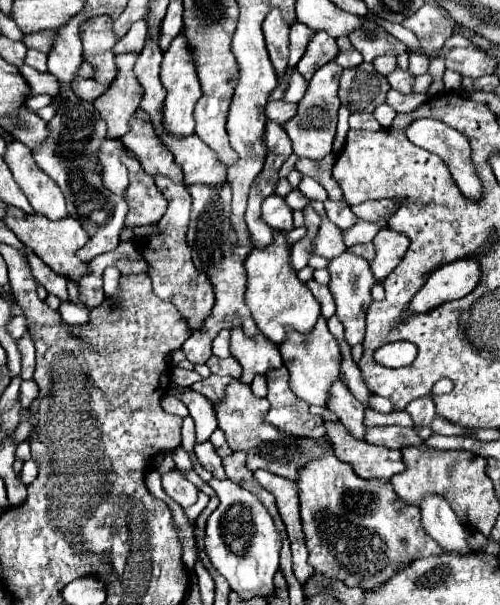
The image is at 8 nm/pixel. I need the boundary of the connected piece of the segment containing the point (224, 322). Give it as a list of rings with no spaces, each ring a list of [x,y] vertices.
[[[225,181],[223,185],[187,185],[189,195],[193,197],[193,207],[191,207],[191,223],[189,223],[189,233],[187,233],[187,243],[191,247],[193,255],[193,265],[199,271],[205,271],[209,281],[213,283],[215,291],[215,305],[205,319],[205,325],[197,329],[183,345],[183,351],[191,363],[207,363],[207,347],[215,339],[215,335],[221,329],[233,329],[237,325],[243,325],[247,335],[257,333],[257,325],[251,317],[249,307],[245,305],[245,289],[247,289],[247,275],[243,261],[253,249],[253,243],[249,247],[235,245],[237,237],[233,233],[231,225],[231,185]]]

